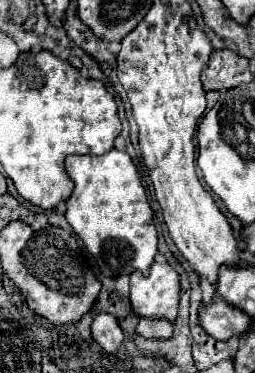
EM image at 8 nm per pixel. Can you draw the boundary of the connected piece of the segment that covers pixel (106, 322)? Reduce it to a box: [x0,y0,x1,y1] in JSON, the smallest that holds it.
[91,313,123,353]

